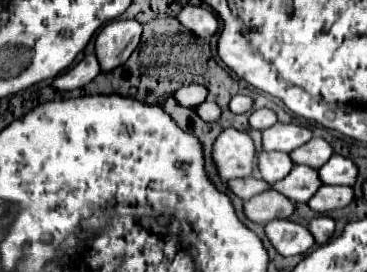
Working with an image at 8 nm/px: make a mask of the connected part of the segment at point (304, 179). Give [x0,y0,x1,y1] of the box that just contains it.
[272,165,322,203]

